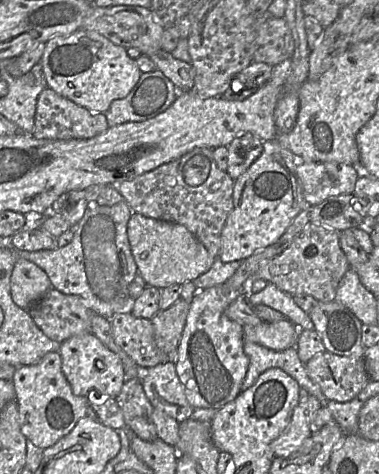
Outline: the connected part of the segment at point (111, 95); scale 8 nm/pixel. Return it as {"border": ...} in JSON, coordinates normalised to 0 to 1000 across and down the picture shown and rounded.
{"border":[[[208,61],[182,74],[148,76],[119,91],[108,137],[124,184],[150,198],[245,236],[277,238],[301,211],[332,205],[361,177],[372,150],[327,99],[296,91],[253,65]]]}

